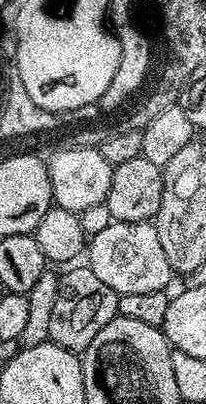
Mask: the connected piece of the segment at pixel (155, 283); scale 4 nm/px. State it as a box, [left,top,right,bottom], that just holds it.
[85,221,173,295]

